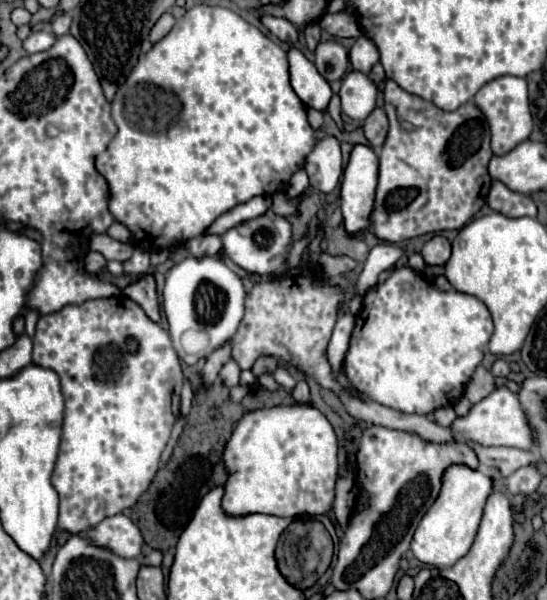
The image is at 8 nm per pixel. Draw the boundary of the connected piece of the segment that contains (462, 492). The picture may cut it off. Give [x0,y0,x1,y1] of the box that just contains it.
[411,463,493,567]

